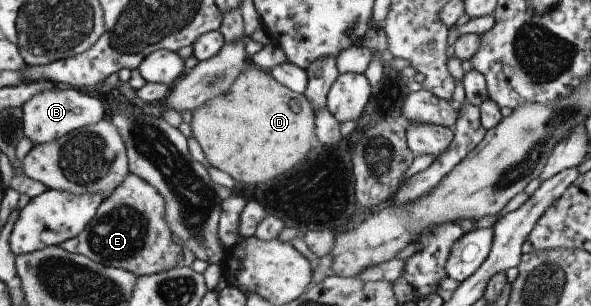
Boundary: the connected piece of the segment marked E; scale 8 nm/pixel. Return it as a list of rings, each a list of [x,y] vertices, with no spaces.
[[[130,172],[126,180],[105,198],[97,216],[84,232],[63,242],[61,247],[71,253],[80,253],[107,267],[118,267],[139,277],[169,271],[182,264],[184,248],[172,240],[165,209],[165,198],[146,179]]]

